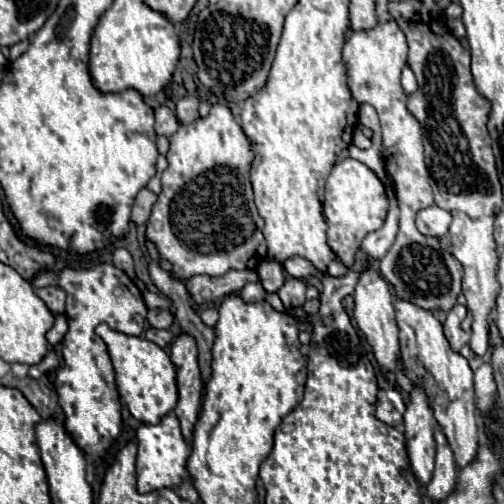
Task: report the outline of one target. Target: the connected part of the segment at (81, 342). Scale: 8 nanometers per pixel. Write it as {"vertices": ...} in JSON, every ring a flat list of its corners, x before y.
{"vertices":[[97,264,95,268,63,268,59,272,41,270,33,276,31,284,35,288,59,286,67,292,65,314,69,332,61,340,63,366,57,370,55,390,65,412,67,430,71,430,71,436,75,442,79,442,81,450,99,460,111,442,121,434,121,402,107,346,101,336,95,334,95,328,99,324,107,324,109,328,123,328,125,334,141,334,147,316,141,290,123,270,115,268,113,264]]}

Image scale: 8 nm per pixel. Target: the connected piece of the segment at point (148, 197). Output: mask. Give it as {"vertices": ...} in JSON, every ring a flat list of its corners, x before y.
{"vertices":[[147,188,139,190,135,204,133,204,133,212,131,212,131,222,145,224,149,214,151,214,151,206,155,204,155,200,157,200,157,194,153,194,151,190,147,190]]}

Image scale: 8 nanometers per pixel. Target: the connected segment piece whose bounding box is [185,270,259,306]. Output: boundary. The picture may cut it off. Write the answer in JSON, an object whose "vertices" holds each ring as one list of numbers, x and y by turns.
{"vertices":[[229,270,225,276,213,278,207,274,191,276,185,282,187,294,191,296,193,302,199,306,207,306,211,302,217,302,217,298,225,298,227,294,239,292,247,282,255,282,259,276,251,270]]}

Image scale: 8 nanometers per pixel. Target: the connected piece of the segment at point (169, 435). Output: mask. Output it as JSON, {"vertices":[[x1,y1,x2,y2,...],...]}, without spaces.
{"vertices":[[169,412,159,424,141,424,137,430,137,446,137,490,141,494,159,488,175,488,183,482,187,476,187,458,191,454,191,444,183,438,175,412]]}

